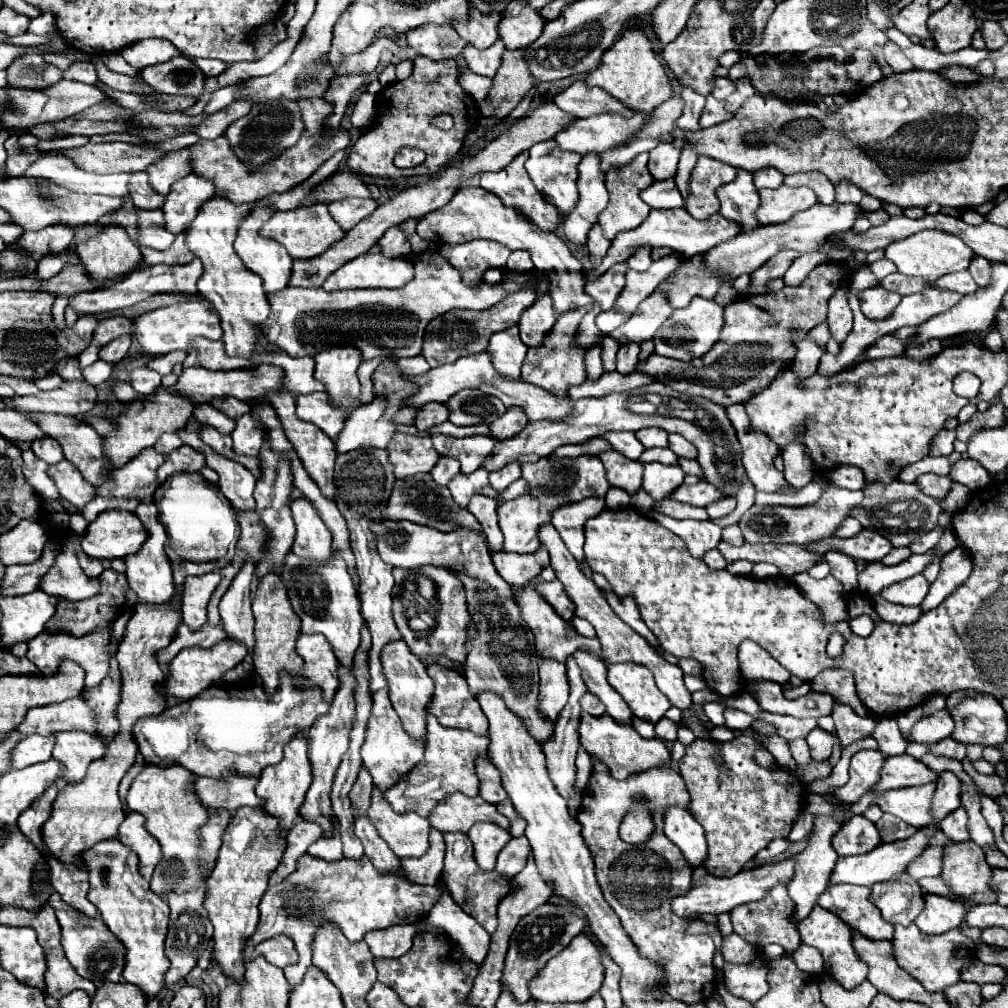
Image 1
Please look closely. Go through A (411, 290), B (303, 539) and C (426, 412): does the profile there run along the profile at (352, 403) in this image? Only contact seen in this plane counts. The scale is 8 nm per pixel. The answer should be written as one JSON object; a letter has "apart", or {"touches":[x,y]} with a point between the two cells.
{"A":{"touches":[342,346]},"B":"apart","C":"apart"}

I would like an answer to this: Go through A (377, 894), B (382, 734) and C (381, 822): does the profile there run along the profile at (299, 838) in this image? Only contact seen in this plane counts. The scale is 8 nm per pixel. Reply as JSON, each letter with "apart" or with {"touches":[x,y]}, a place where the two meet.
{"A":{"touches":[296,865]},"B":"apart","C":"apart"}

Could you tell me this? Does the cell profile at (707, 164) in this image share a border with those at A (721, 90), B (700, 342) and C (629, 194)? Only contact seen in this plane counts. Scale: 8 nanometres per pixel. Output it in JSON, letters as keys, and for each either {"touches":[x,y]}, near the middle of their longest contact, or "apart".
{"A":"apart","B":"apart","C":"apart"}

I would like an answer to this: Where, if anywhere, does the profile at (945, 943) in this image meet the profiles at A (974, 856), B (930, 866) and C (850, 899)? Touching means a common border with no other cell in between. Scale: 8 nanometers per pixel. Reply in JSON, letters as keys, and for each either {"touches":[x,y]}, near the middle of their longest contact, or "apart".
{"A":"apart","B":"apart","C":{"touches":[894,932]}}

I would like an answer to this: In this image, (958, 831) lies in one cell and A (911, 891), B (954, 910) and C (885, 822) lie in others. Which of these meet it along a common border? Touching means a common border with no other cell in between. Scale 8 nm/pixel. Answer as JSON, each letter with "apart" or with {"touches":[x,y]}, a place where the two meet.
{"A":"apart","B":"apart","C":"apart"}

